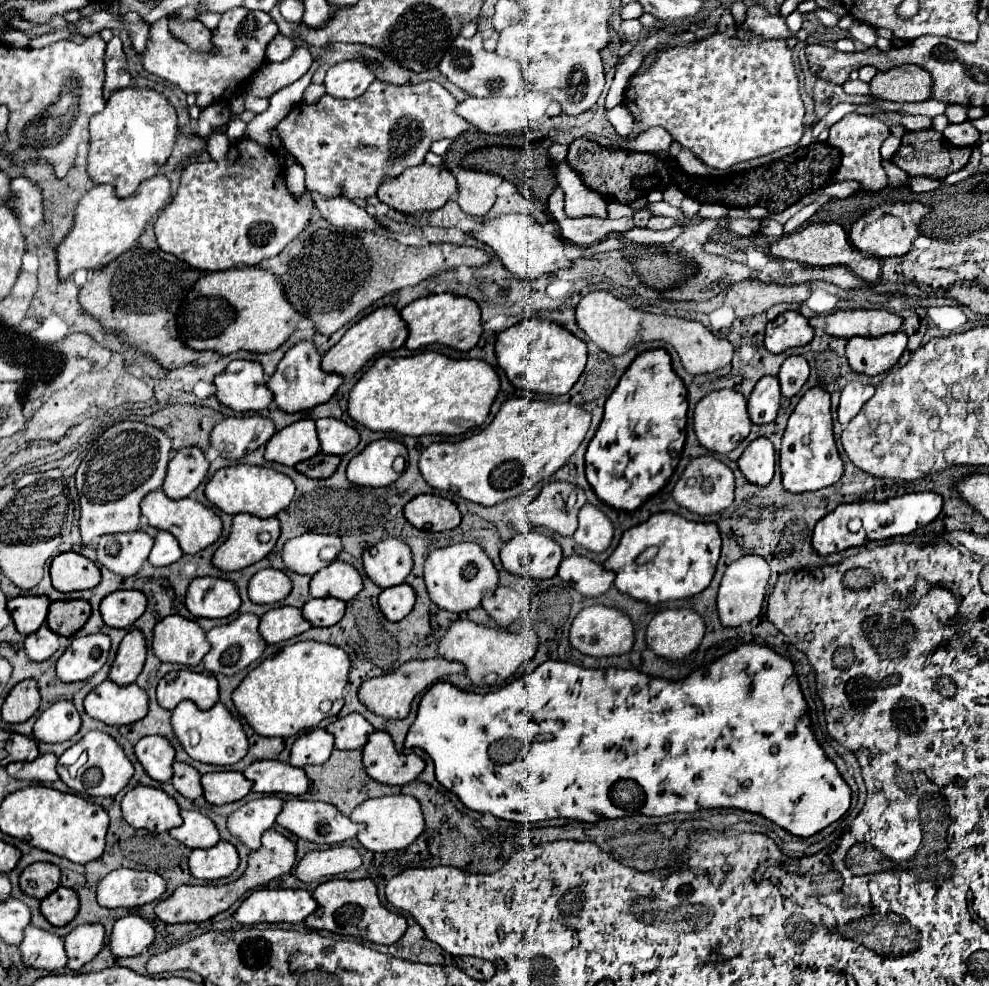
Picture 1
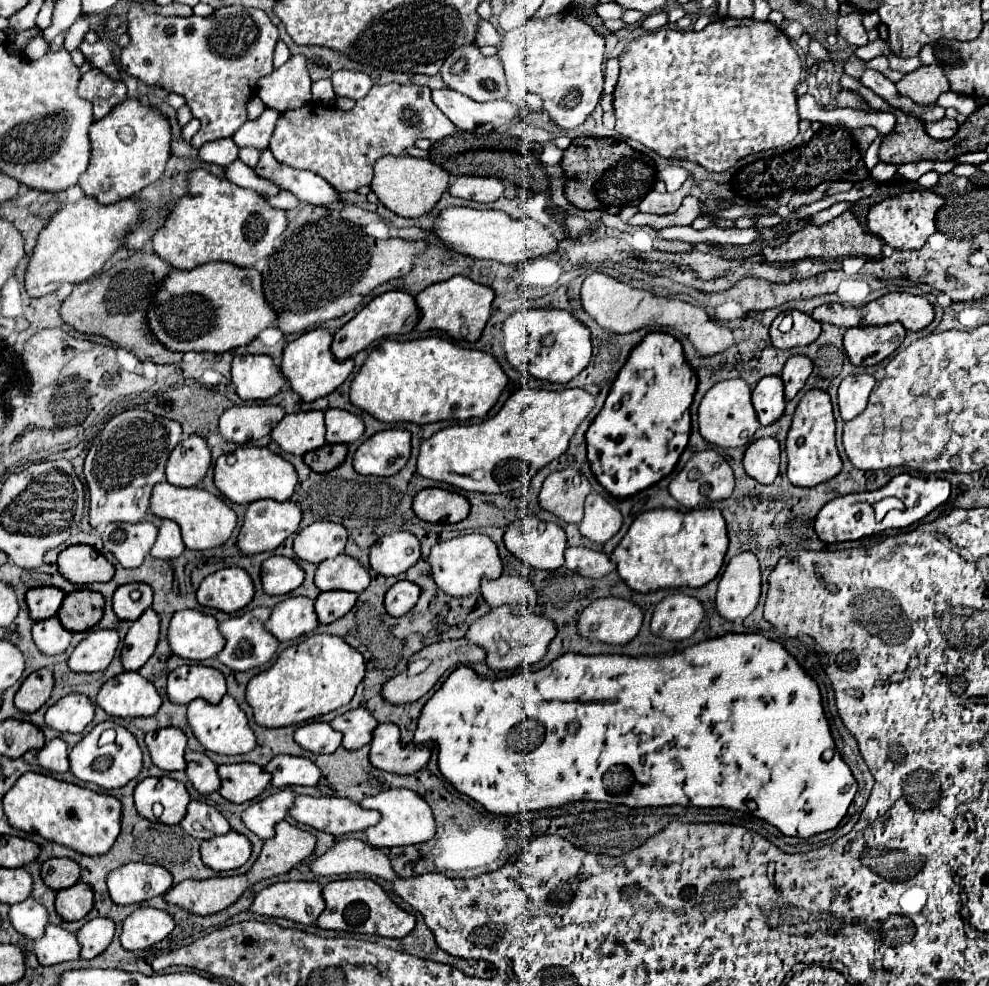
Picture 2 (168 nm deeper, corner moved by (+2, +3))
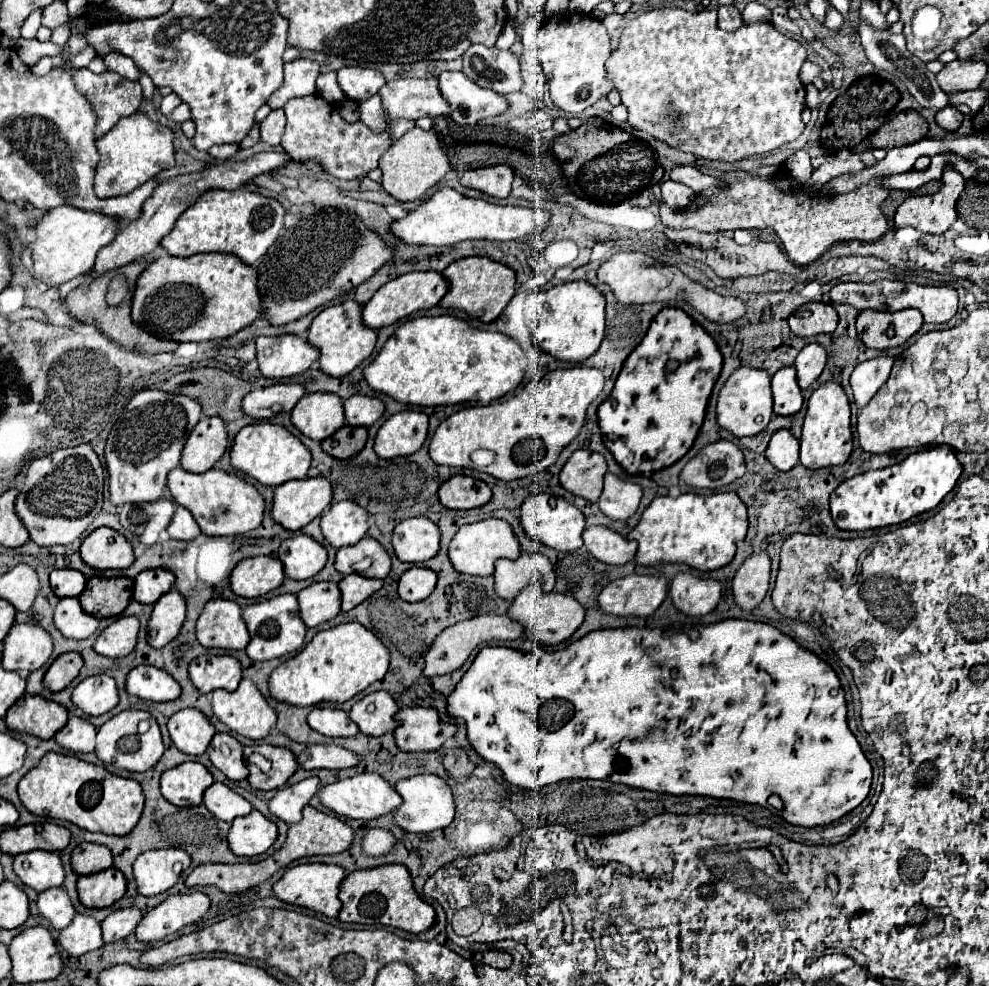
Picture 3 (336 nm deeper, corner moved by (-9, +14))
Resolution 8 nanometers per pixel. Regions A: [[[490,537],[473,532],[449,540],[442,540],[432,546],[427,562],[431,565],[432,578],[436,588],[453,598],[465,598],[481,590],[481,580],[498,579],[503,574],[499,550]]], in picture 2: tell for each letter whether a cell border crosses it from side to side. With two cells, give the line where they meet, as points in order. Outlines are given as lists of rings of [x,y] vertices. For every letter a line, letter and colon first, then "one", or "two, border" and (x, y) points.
A: one

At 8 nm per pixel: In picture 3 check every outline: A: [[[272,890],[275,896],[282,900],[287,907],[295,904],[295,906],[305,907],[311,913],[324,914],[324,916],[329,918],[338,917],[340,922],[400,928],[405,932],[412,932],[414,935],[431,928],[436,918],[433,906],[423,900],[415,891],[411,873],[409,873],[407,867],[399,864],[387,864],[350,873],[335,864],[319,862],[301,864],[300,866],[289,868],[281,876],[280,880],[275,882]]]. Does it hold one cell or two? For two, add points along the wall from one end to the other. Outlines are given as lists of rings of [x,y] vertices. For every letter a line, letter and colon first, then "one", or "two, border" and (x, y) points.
A: two, border (348, 873), (342, 880), (338, 891), (338, 898), (341, 902), (338, 916)

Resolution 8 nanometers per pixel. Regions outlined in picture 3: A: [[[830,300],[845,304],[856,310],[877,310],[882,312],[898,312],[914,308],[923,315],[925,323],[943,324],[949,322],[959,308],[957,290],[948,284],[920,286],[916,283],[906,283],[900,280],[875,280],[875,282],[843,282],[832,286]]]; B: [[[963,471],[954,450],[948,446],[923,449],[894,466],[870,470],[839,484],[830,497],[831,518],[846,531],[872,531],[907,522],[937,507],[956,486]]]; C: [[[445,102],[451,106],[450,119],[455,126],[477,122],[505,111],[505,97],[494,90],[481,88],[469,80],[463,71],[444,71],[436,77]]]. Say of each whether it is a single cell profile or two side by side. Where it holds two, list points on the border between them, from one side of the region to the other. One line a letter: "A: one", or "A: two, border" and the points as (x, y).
A: one
B: one
C: one

